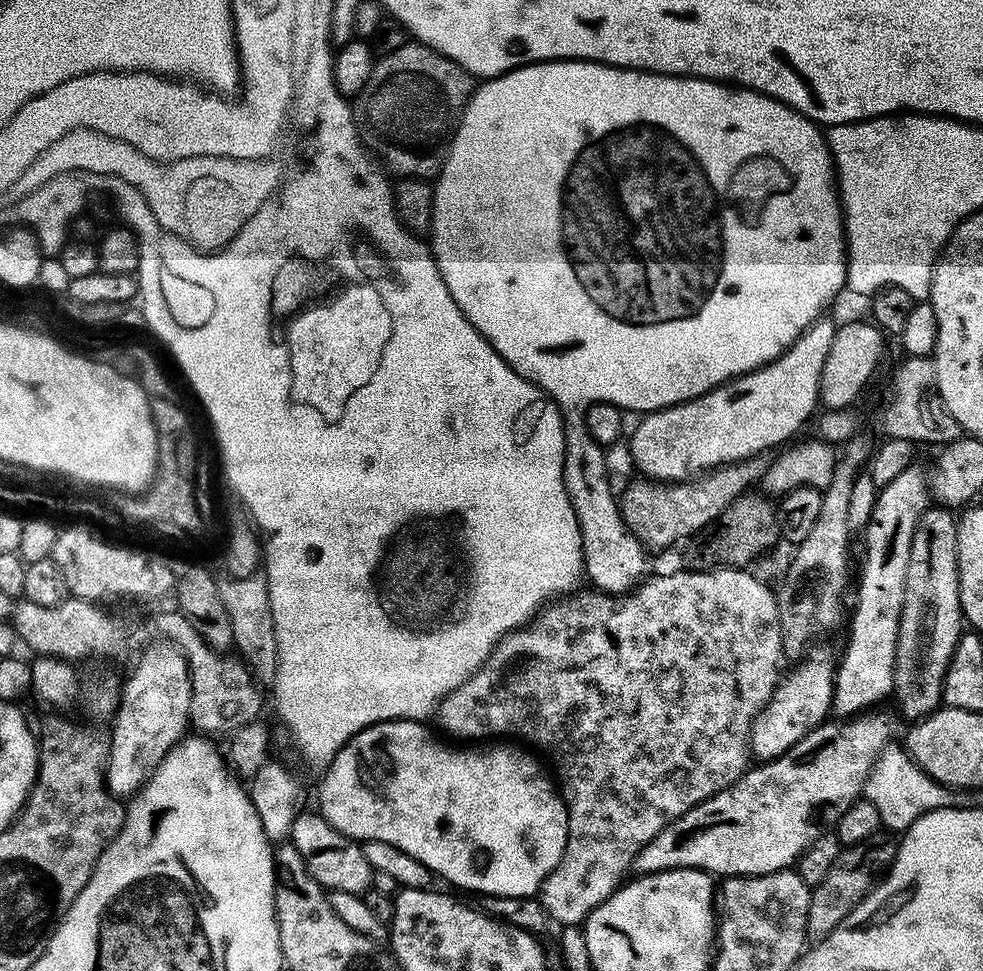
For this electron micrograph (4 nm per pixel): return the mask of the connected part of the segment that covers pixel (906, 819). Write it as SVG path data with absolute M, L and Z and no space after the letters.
M888 746L877 758L862 796L878 810L881 825L889 833L900 834L922 814L939 808L953 807L957 803L957 793L945 784L939 784L934 778L930 778L930 774L926 774L903 747L894 747Z

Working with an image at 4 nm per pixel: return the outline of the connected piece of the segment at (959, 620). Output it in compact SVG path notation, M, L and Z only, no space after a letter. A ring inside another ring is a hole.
M929 506L914 530L914 542L910 542L910 566L906 570L906 594L896 643L892 687L894 701L908 722L919 722L941 707L946 670L966 624L959 602L957 521L949 509Z

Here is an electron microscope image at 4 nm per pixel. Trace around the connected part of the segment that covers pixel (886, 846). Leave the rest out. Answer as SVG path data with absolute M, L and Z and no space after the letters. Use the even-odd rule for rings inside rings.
M884 830L868 840L841 847L838 858L834 858L834 866L830 866L826 878L822 878L822 882L818 882L811 889L806 926L813 941L827 938L836 929L838 922L845 920L867 898L868 893L891 868L897 847L897 837Z

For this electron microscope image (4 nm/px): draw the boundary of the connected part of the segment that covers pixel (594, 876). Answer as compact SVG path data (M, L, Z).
M719 568L713 572L683 571L668 572L665 576L649 575L627 594L609 594L599 590L577 591L568 598L573 600L565 599L545 607L523 628L513 628L511 632L501 636L488 658L488 663L441 700L440 707L434 713L434 720L440 723L439 731L457 736L460 739L457 741L484 742L489 738L517 736L518 739L525 740L520 741L525 745L533 744L528 746L533 749L541 748L548 755L547 763L556 767L554 776L558 781L558 791L564 798L564 809L568 812L568 837L558 866L554 866L554 870L550 870L550 874L542 882L538 899L549 921L556 923L557 920L557 925L583 925L591 912L621 887L625 879L624 871L627 873L631 869L642 846L650 842L650 838L654 838L658 830L674 822L674 818L686 814L686 810L731 786L749 770L748 739L752 733L752 723L766 706L766 702L770 702L776 685L782 679L780 659L785 659L786 653L780 633L776 592L768 589L758 577L751 576L751 571L743 568Z

